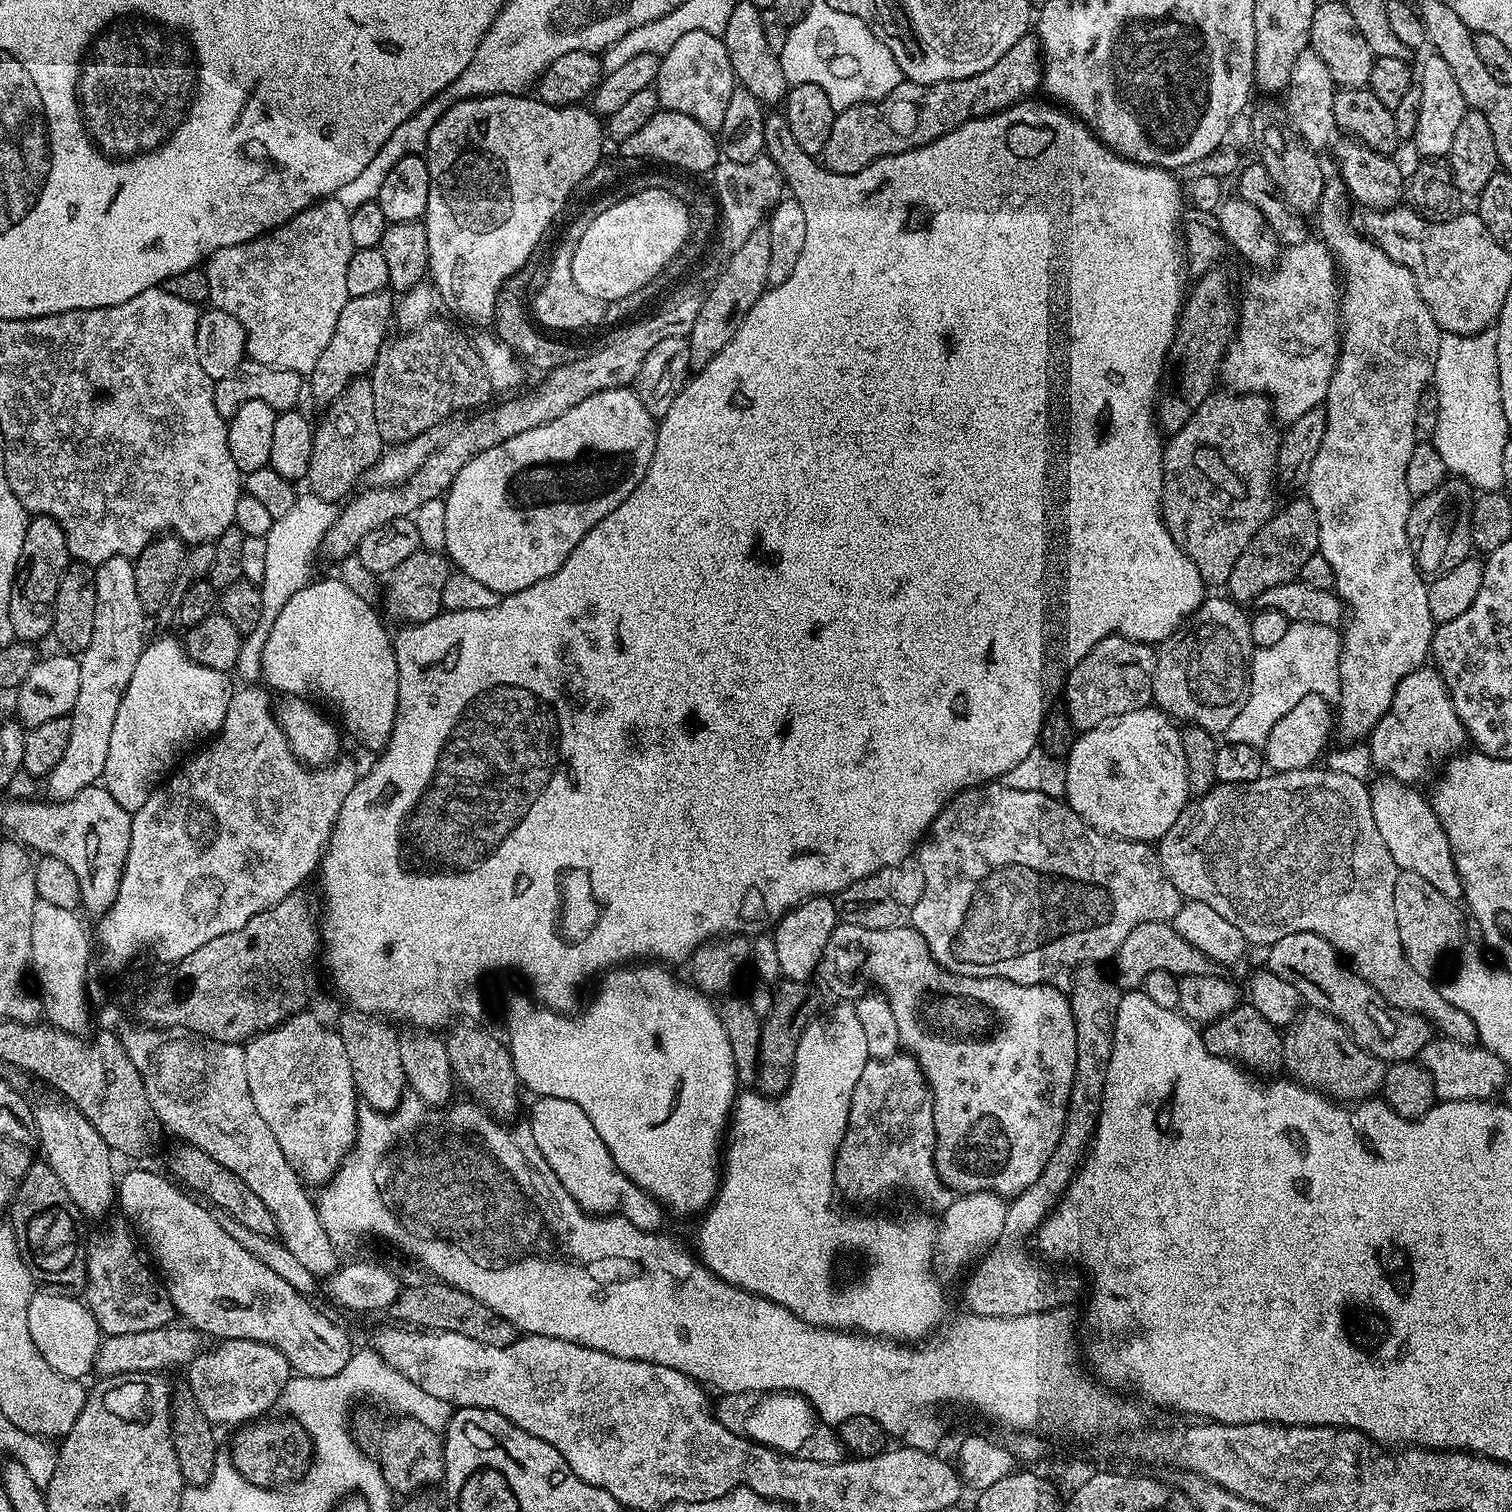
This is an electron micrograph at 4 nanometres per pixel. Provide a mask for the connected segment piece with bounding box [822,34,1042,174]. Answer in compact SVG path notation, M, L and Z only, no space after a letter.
M1029 34L1018 38L990 70L982 70L982 74L974 74L970 78L958 78L947 80L937 84L914 84L901 82L888 96L882 100L867 104L855 104L849 108L837 111L836 121L830 130L830 138L826 138L826 146L822 153L823 167L828 168L834 174L854 174L866 166L870 166L881 156L897 156L903 152L909 152L915 148L926 146L962 126L968 120L977 120L983 116L989 116L995 112L1006 110L1010 106L1027 100L1032 92L1042 84L1042 53L1040 41L1035 35Z

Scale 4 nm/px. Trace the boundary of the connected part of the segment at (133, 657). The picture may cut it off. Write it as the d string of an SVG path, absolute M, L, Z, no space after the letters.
M111 556L95 565L94 634L90 646L79 657L78 698L71 710L70 742L62 753L62 762L47 776L48 792L53 801L69 800L82 790L93 787L103 777L106 758L110 754L110 730L118 718L118 706L130 674L138 666L138 658L146 643L146 613L138 598L138 582L134 582L135 563L127 556Z

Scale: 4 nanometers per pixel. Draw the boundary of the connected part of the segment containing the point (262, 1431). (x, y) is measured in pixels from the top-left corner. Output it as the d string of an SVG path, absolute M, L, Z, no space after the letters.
M280 1414L277 1420L268 1419L272 1418L257 1418L237 1427L230 1453L233 1466L259 1488L277 1487L276 1472L280 1476L288 1476L292 1468L304 1470L312 1463L312 1439L306 1429L284 1414Z

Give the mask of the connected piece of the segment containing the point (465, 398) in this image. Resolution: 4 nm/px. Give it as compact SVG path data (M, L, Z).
M433 318L405 332L408 333L398 337L393 344L392 341L385 343L370 373L374 386L374 418L378 418L378 434L388 446L404 444L424 432L436 430L455 412L471 413L483 409L494 395L490 378L486 378L486 366L482 366L482 358L476 353L476 345L469 337L468 340L464 337L462 329L455 328L448 320Z

